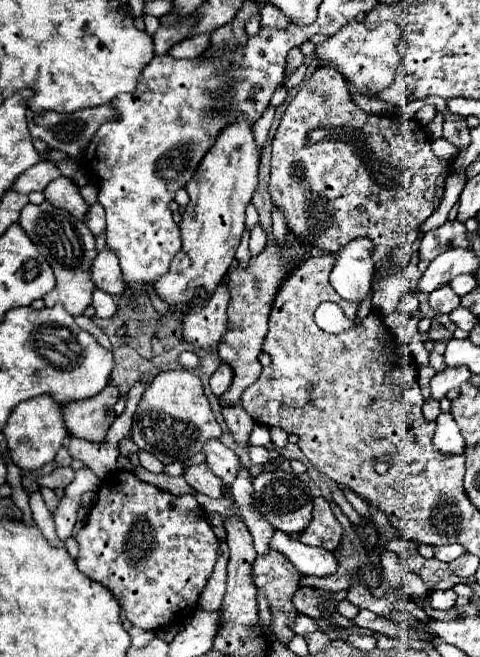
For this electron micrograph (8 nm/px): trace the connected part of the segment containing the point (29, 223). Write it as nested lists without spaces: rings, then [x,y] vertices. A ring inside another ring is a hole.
[[[44,201],[42,205],[26,205],[20,215],[20,227],[24,227],[26,235],[40,249],[56,275],[56,287],[44,297],[44,305],[54,307],[60,303],[70,315],[82,315],[92,303],[92,293],[96,289],[90,277],[92,261],[98,255],[92,231],[64,209],[52,207],[48,201]]]

